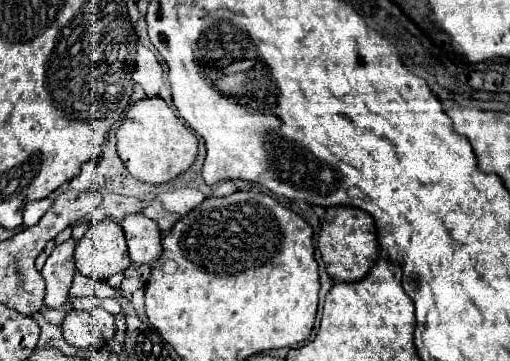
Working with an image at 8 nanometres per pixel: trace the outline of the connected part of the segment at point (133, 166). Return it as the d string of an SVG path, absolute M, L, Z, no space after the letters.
M145 97L129 107L127 119L123 119L123 125L117 129L117 151L135 179L159 185L173 181L193 165L197 157L197 137L161 97Z

